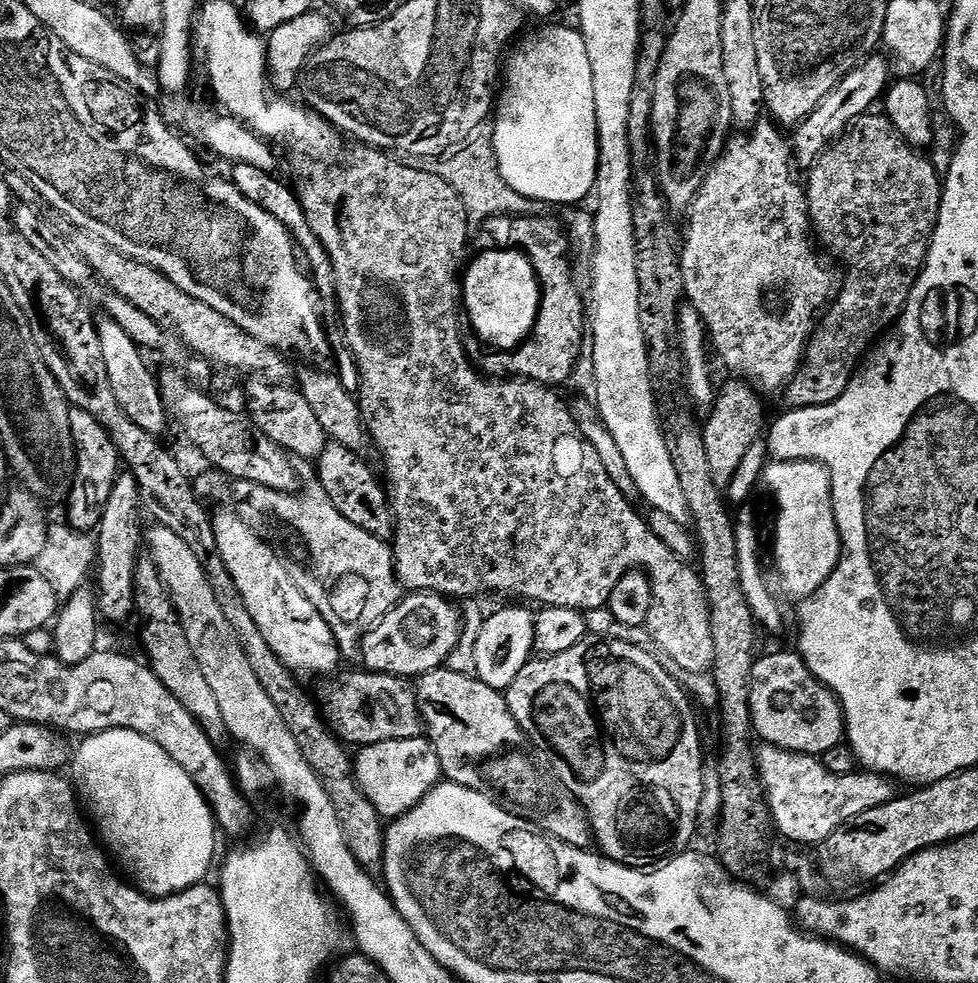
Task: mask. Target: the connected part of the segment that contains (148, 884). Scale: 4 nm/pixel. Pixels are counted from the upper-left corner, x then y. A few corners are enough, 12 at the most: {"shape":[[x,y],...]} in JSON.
{"shape":[[93,732],[70,760],[103,847],[147,896],[201,883],[212,809],[158,742]]}

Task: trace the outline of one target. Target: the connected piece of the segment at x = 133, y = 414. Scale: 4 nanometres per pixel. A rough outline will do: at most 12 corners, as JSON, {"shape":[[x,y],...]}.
{"shape":[[97,323],[114,398],[154,437],[170,412],[145,353],[118,326]]}

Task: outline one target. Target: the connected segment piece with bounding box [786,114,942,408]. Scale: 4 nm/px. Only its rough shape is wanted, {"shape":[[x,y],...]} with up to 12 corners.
{"shape":[[883,114],[807,173],[844,259],[792,408],[826,406],[904,313],[942,176]]}

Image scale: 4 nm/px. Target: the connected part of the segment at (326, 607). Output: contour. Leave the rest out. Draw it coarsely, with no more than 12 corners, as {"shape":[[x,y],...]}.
{"shape":[[255,485],[248,503],[302,536],[308,597],[341,657],[403,599],[395,551],[320,485]]}

